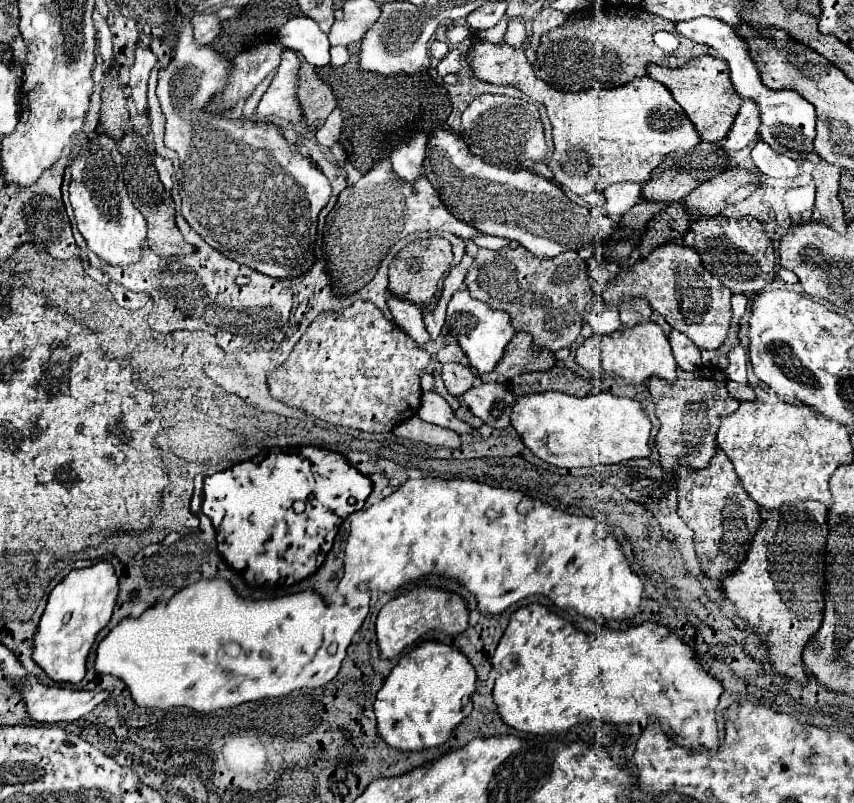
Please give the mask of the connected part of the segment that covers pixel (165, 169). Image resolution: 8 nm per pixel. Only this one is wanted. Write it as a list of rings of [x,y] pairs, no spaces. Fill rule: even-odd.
[[[157,155],[157,157],[155,157],[155,169],[157,169],[157,173],[159,173],[159,179],[161,179],[165,191],[171,191],[171,187],[173,187],[173,181],[171,181],[173,165],[171,165],[171,161]]]

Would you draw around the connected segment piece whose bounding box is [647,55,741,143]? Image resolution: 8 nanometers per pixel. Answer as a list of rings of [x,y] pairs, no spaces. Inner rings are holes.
[[[699,55],[699,57],[693,57],[689,63],[685,63],[683,67],[675,67],[675,69],[649,63],[647,75],[663,83],[671,91],[673,99],[683,107],[685,115],[695,125],[695,131],[699,133],[701,141],[719,143],[719,139],[727,135],[739,111],[741,99],[739,95],[735,95],[733,83],[729,79],[729,67],[723,59],[717,59],[711,55]]]

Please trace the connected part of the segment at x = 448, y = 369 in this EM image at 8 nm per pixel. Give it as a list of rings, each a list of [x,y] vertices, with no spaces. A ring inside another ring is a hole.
[[[447,363],[443,367],[445,387],[455,397],[461,397],[467,389],[471,389],[475,383],[475,377],[477,377],[477,371],[473,367],[461,365],[461,363]]]

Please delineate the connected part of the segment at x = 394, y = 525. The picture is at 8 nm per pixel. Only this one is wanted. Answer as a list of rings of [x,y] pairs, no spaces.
[[[417,477],[417,479],[407,479],[395,493],[391,493],[389,497],[381,499],[379,503],[371,505],[369,509],[361,509],[349,515],[351,521],[351,531],[347,537],[347,547],[345,547],[345,577],[339,583],[337,593],[347,597],[357,593],[359,585],[365,583],[371,591],[377,593],[391,593],[397,591],[399,587],[411,583],[413,579],[419,579],[423,575],[429,573],[437,573],[437,575],[447,575],[453,579],[459,579],[463,587],[467,587],[479,603],[479,611],[483,615],[499,615],[503,613],[509,605],[517,603],[519,599],[525,599],[529,595],[547,595],[553,603],[557,603],[557,607],[561,609],[573,609],[583,617],[593,617],[593,619],[631,619],[637,611],[639,611],[639,603],[641,603],[641,593],[643,593],[643,581],[639,579],[637,573],[631,571],[629,561],[625,559],[621,545],[615,539],[615,533],[601,521],[597,521],[595,517],[587,517],[587,515],[571,515],[565,513],[561,509],[551,507],[549,503],[543,503],[539,499],[535,499],[535,505],[531,511],[521,513],[519,511],[519,503],[523,499],[521,491],[513,491],[513,489],[505,489],[505,487],[491,487],[487,483],[479,483],[479,481],[471,481],[471,479],[437,479],[437,477]]]

